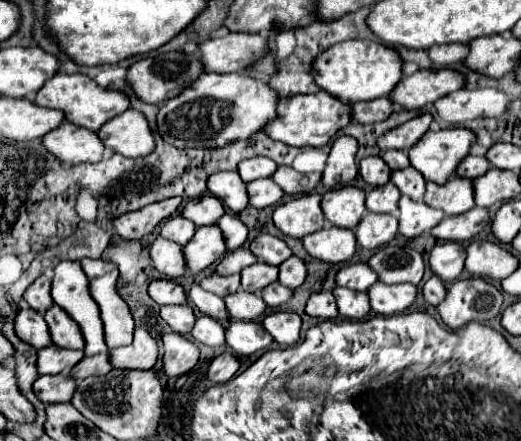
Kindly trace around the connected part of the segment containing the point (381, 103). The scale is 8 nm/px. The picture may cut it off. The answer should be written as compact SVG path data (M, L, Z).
M375 98L369 102L355 102L353 110L351 110L351 120L355 120L357 124L375 124L385 120L391 114L393 104L389 102L389 98Z

